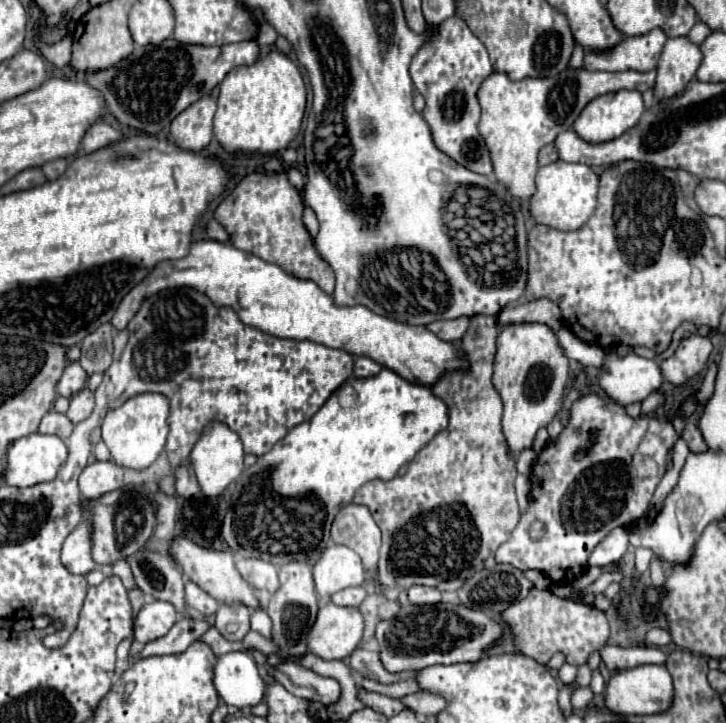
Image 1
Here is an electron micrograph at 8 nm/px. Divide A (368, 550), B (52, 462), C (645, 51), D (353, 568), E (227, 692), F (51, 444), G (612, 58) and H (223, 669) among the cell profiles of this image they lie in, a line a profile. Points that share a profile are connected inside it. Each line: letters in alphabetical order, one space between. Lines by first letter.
A
B F
C G
D
E H

